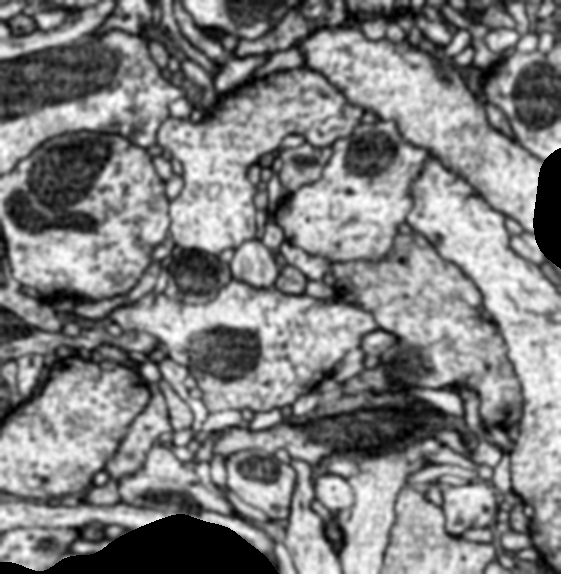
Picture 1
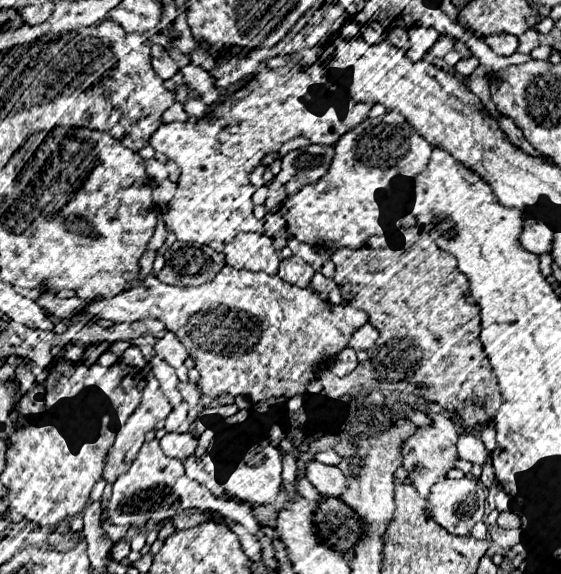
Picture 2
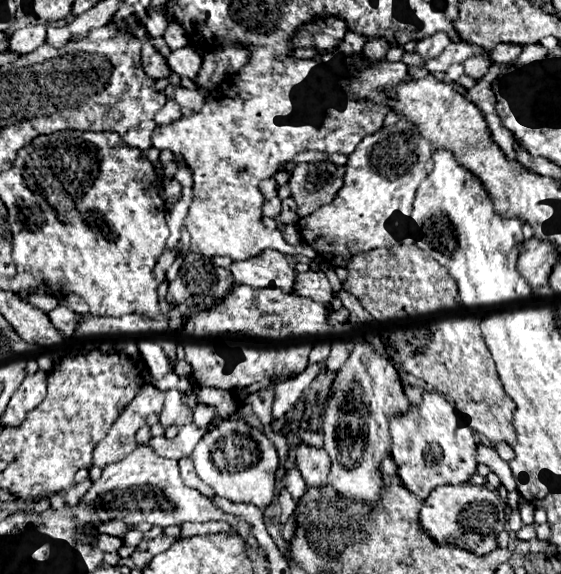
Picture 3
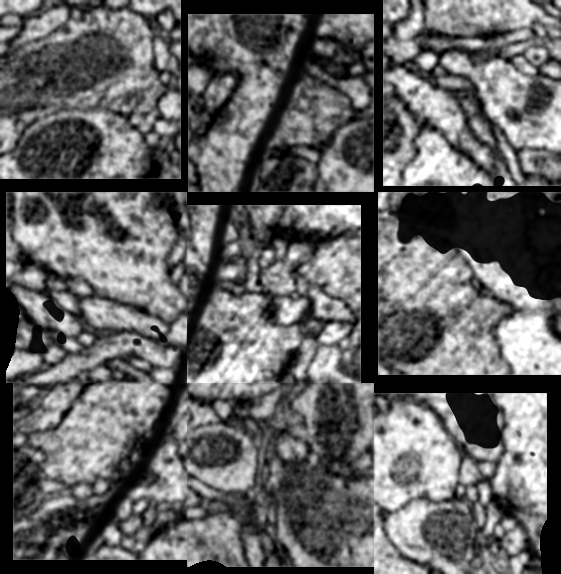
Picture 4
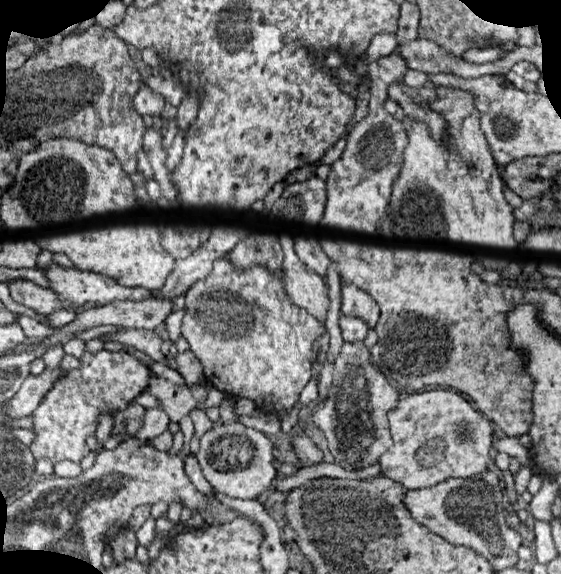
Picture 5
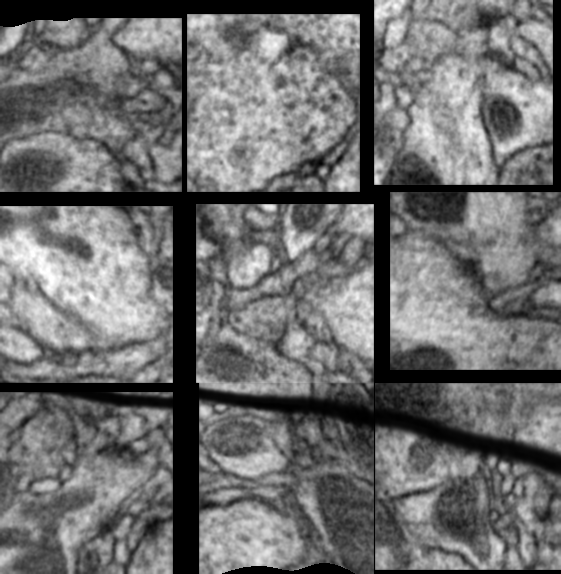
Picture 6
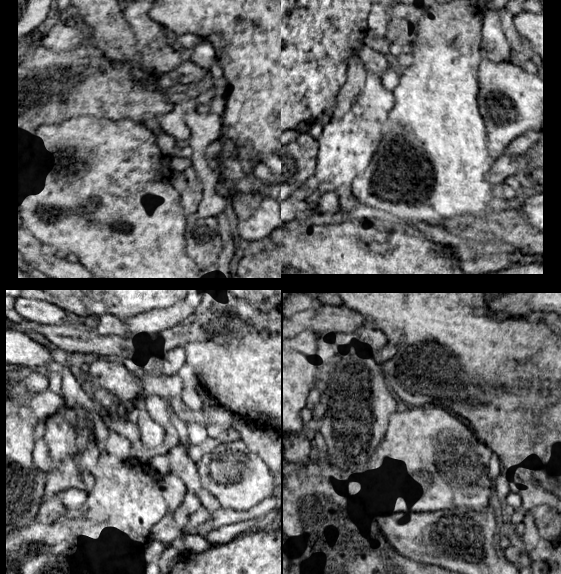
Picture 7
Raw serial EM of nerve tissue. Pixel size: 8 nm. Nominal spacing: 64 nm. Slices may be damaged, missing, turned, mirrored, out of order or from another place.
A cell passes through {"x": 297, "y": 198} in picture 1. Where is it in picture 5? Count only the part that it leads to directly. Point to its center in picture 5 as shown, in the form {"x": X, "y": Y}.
{"x": 361, "y": 186}

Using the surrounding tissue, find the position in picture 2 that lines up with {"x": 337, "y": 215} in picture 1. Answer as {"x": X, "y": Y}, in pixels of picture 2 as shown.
{"x": 343, "y": 208}

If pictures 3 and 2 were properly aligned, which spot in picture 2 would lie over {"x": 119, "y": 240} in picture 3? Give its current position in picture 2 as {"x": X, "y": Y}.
{"x": 105, "y": 240}

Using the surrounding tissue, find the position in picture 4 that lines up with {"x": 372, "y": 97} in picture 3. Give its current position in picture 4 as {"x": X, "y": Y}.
{"x": 332, "y": 92}

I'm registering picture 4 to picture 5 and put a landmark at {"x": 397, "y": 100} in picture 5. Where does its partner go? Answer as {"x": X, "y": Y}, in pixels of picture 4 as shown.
{"x": 402, "y": 84}

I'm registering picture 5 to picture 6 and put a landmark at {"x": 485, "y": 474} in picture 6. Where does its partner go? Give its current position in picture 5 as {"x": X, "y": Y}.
{"x": 496, "y": 476}

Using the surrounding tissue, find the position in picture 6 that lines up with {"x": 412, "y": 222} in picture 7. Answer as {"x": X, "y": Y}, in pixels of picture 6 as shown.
{"x": 441, "y": 238}

